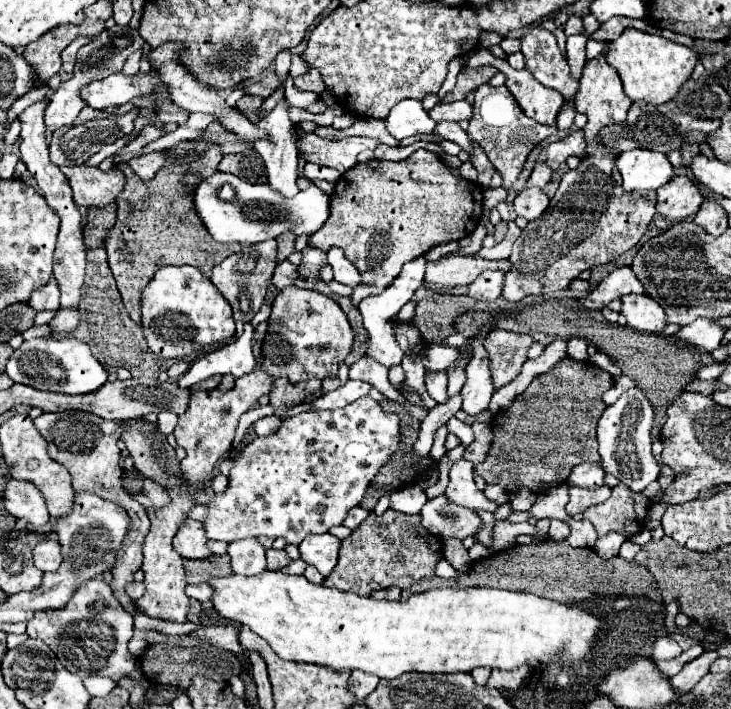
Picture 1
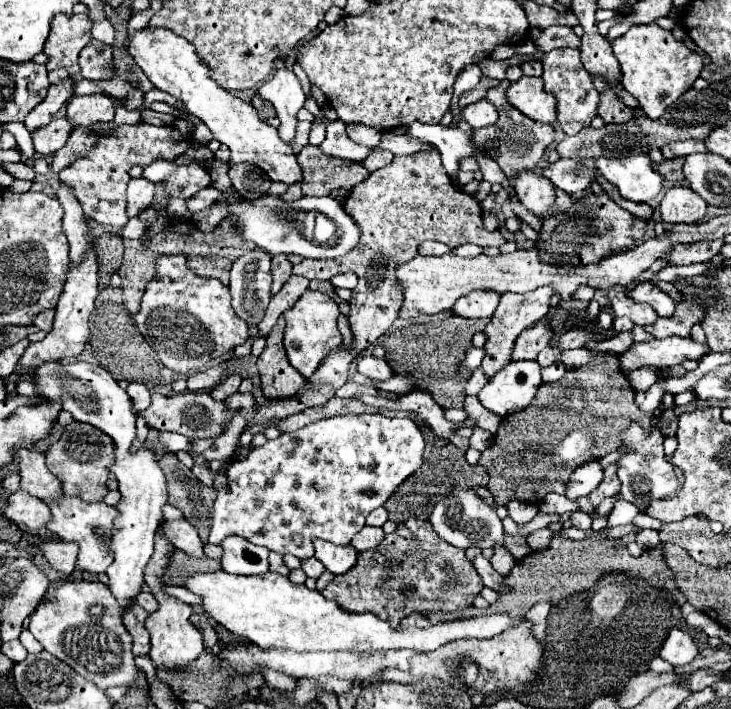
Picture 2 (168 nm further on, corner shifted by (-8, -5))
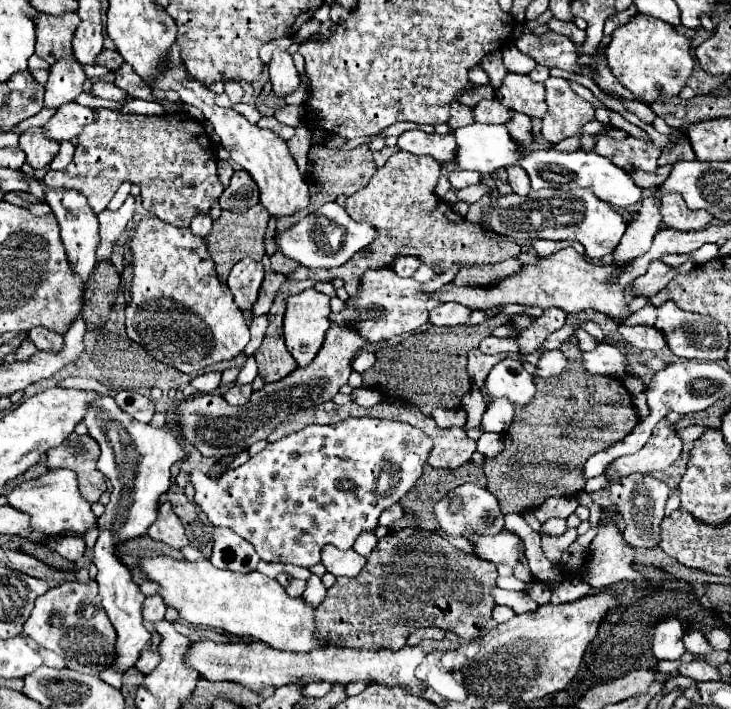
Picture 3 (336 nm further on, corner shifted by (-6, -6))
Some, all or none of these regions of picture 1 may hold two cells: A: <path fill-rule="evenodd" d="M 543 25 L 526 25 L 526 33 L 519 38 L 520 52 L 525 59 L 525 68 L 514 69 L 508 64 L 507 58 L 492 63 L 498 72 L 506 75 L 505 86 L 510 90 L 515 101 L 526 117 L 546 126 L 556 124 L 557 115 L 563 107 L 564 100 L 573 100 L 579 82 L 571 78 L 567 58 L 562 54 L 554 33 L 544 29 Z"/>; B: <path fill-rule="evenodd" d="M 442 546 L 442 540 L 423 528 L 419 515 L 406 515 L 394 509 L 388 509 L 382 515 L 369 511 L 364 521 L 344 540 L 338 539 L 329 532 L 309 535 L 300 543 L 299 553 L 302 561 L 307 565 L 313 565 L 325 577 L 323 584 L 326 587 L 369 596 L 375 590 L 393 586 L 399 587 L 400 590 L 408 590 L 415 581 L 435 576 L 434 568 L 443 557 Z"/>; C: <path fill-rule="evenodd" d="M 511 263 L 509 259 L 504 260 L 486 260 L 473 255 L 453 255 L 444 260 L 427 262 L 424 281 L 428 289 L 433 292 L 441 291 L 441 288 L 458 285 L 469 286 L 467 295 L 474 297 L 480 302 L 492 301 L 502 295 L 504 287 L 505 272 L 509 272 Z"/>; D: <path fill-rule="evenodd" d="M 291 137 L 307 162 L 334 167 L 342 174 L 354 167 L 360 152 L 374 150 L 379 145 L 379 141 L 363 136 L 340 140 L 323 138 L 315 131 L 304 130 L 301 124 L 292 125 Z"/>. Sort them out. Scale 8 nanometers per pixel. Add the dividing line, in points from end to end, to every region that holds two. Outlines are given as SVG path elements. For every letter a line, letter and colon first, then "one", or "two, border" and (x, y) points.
A: two, border (525, 67), (536, 79), (554, 88), (564, 99)
B: two, border (341, 540), (335, 567), (325, 578)
C: two, border (505, 271), (501, 269), (485, 269), (469, 286)
D: one

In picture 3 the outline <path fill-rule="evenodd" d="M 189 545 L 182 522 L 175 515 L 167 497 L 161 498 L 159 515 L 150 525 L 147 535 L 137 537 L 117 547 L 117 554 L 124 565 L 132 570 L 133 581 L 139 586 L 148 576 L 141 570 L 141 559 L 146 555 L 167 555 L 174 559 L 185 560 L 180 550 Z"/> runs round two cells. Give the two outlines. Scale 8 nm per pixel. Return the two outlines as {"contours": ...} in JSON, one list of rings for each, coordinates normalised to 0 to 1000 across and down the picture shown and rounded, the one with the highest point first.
{"contours":[[[[228,701],[220,702],[218,726],[215,726],[213,735],[202,745],[201,755],[208,757],[211,763],[220,763],[242,776],[259,769],[252,742],[239,726],[235,711],[230,708]]],[[[204,755],[196,757],[187,757],[174,766],[164,767],[160,772],[160,781],[167,790],[170,797],[174,797],[181,804],[182,819],[190,827],[196,819],[202,818],[202,812],[197,810],[197,804],[193,804],[193,788],[200,783],[228,783],[238,788],[253,790],[246,776],[237,774],[231,769],[222,766],[220,763],[211,763]]]]}

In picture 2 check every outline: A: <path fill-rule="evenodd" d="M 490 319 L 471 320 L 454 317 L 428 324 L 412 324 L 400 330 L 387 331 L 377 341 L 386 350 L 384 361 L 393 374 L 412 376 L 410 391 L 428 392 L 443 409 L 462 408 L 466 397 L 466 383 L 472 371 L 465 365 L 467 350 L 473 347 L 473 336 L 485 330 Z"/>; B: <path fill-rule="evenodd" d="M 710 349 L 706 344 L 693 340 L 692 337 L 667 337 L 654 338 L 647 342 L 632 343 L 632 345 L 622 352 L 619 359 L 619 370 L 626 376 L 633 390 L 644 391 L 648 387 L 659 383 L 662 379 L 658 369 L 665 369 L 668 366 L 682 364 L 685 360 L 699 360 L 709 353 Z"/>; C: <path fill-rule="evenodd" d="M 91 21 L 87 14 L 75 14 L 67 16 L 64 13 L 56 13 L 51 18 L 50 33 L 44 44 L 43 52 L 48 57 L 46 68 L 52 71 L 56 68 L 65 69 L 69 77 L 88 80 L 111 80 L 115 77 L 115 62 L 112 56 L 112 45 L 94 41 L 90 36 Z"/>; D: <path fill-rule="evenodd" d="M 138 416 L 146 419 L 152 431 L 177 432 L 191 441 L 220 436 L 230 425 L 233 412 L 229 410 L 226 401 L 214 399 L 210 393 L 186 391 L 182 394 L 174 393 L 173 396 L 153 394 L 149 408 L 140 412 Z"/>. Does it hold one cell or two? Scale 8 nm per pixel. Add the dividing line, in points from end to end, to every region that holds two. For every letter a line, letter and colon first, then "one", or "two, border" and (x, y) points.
A: one
B: two, border (657, 369), (653, 365), (642, 365), (624, 374)
C: two, border (91, 39), (78, 55), (80, 75)
D: one

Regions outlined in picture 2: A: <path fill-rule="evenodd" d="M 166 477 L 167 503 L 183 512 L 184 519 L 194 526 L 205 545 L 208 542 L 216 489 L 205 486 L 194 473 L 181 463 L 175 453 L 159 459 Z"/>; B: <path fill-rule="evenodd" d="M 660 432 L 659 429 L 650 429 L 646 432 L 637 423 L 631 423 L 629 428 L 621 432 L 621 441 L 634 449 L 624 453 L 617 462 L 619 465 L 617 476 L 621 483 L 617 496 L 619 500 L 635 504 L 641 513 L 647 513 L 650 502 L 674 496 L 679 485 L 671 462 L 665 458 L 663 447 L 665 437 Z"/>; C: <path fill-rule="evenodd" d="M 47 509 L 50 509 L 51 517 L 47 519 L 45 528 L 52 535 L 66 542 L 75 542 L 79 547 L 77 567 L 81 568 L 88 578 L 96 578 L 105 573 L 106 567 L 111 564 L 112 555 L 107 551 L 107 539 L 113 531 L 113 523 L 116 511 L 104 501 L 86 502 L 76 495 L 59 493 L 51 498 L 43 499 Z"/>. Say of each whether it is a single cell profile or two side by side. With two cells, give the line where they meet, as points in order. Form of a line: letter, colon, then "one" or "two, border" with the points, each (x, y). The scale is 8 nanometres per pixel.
A: one
B: one
C: one

